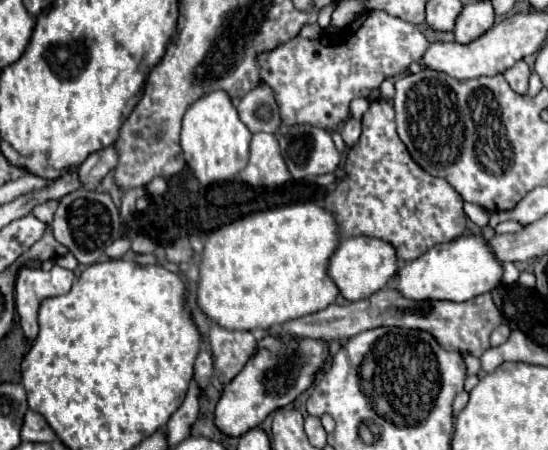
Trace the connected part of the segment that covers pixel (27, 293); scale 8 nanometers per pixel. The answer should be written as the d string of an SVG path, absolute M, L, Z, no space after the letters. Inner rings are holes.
M54 264L52 270L22 266L16 278L16 310L20 314L20 326L28 340L38 336L38 306L44 298L70 292L74 272Z

